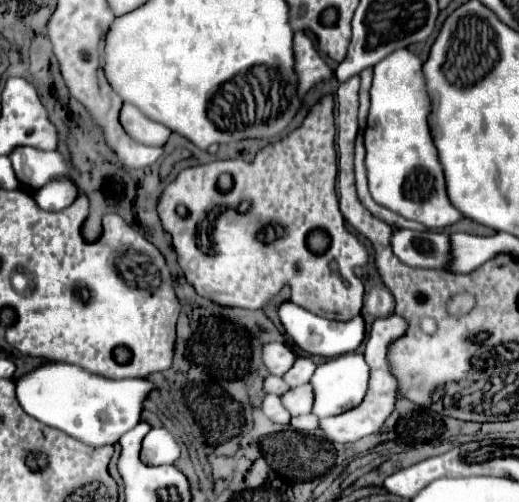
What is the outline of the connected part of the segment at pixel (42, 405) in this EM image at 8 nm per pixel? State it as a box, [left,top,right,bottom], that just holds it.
[17,363,153,447]

